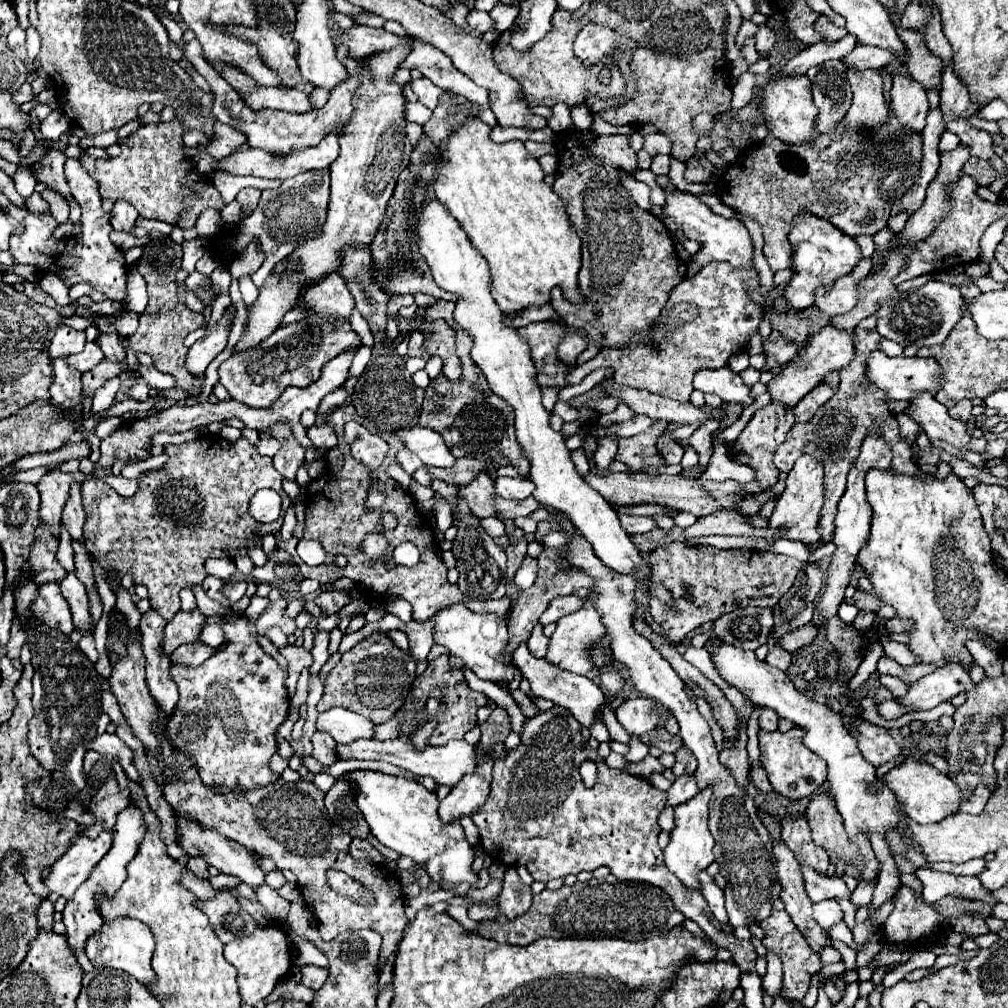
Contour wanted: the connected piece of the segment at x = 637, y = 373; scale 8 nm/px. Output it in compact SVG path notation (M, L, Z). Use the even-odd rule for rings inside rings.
M709 263L695 277L683 279L673 289L661 315L647 333L655 343L653 347L647 349L647 345L639 343L631 345L631 349L601 349L595 359L577 365L567 373L567 385L581 383L593 369L613 367L615 383L649 389L655 395L687 403L693 393L695 371L727 365L727 359L733 353L743 351L751 333L759 329L761 307L747 297L751 285L759 285L757 269L731 269L727 263Z

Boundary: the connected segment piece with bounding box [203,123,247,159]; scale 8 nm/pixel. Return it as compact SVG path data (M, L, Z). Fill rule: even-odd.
M215 123L215 141L209 141L203 150L213 157L213 159L221 159L233 151L239 149L239 145L243 145L247 141L247 135L243 135L241 131L227 127L221 123Z

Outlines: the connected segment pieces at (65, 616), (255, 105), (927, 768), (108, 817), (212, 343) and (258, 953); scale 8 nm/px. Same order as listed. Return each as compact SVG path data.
M47 583L39 587L39 597L35 597L35 605L31 605L31 613L35 613L35 619L45 621L45 625L55 627L65 635L69 635L75 629L71 621L69 603L61 595L57 583Z
M223 65L219 69L223 79L243 95L243 101L251 109L281 109L281 111L297 111L305 113L311 111L311 101L305 93L289 87L263 87L255 85L247 73L239 73L239 69L231 69L231 65Z
M907 757L907 761L903 761L899 767L891 769L891 771L885 773L883 777L879 777L875 785L867 785L867 789L875 793L877 789L881 789L881 787L885 787L885 785L895 793L897 801L903 803L907 817L913 819L913 821L917 821L917 823L937 823L937 821L945 819L947 815L959 813L959 811L971 813L971 815L979 815L979 813L983 811L985 803L987 803L989 797L991 797L991 793L989 793L983 785L979 785L979 787L975 789L975 793L973 793L969 799L961 801L959 787L957 787L947 775L939 773L933 765L921 763L921 761L913 759L913 757Z
M109 773L109 777L103 783L103 787L91 797L91 801L87 805L87 811L93 813L93 817L101 825L89 827L85 831L85 835L87 837L97 837L101 829L111 829L115 825L117 813L123 811L129 803L131 803L129 789L119 789L119 785L115 781L115 775Z
M235 307L225 311L221 321L213 329L207 329L207 335L203 339L195 341L195 345L189 349L187 363L185 363L189 373L193 373L193 375L203 373L207 369L207 365L225 349L227 337L231 333L231 317L229 317L231 311L235 311Z
M271 923L267 927L257 925L255 933L249 937L239 937L235 941L229 941L225 945L225 959L237 969L239 979L239 991L241 999L247 1005L255 1005L269 997L275 983L283 979L291 969L291 953L289 953L289 939L283 933L283 927L279 923Z

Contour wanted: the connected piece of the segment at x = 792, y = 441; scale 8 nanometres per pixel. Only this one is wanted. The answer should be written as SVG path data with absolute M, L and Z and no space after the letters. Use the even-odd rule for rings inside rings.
M871 315L863 319L855 329L855 357L847 367L839 371L841 383L839 383L839 389L835 391L835 397L831 397L827 405L821 405L811 421L807 421L805 425L803 423L795 425L789 431L787 441L783 441L783 445L775 453L775 467L779 471L789 471L803 453L811 453L813 457L819 457L819 463L825 469L825 503L819 517L819 525L817 525L821 537L829 537L835 531L833 521L837 515L837 503L845 489L847 469L851 469L851 461L859 457L859 445L863 443L863 437L867 437L867 429L871 429L871 425L879 425L879 433L887 437L887 443L891 445L891 451L895 453L893 469L897 469L897 473L901 475L923 477L923 473L919 473L917 463L913 461L909 443L899 435L899 425L895 421L895 415L889 411L887 401L885 401L887 395L881 393L881 389L875 389L865 377L867 355L879 349L879 341L881 341L881 335L875 331L875 315Z

